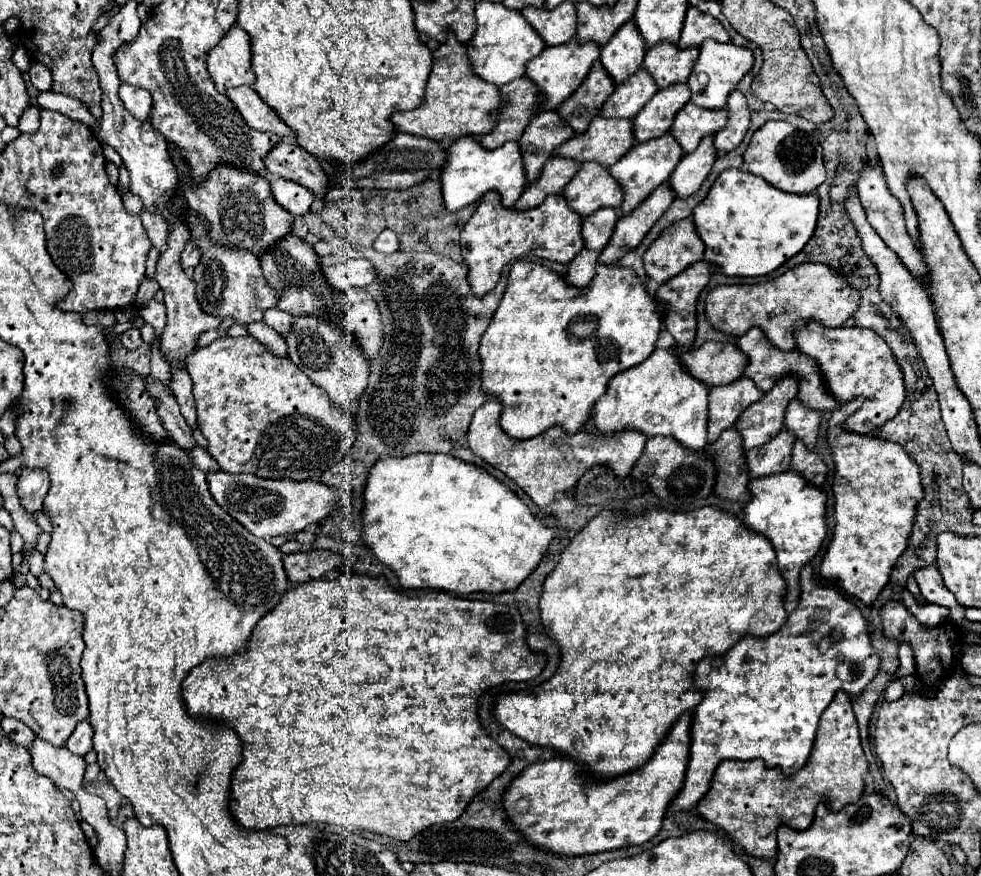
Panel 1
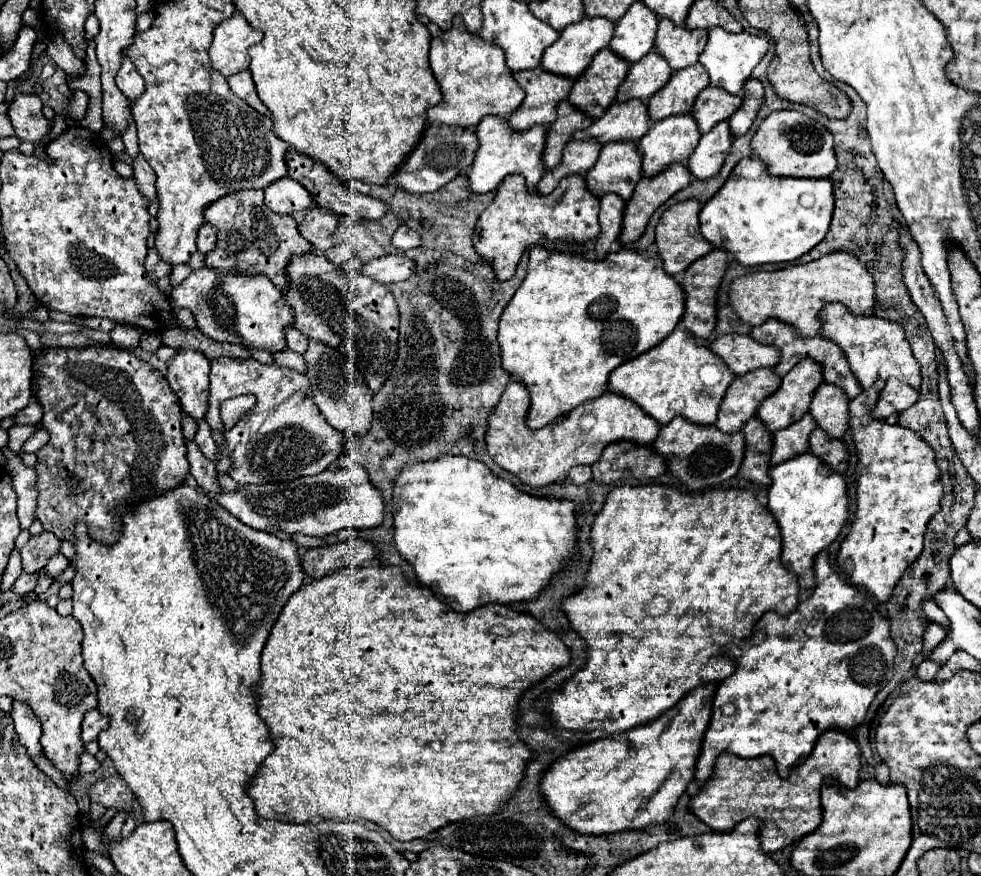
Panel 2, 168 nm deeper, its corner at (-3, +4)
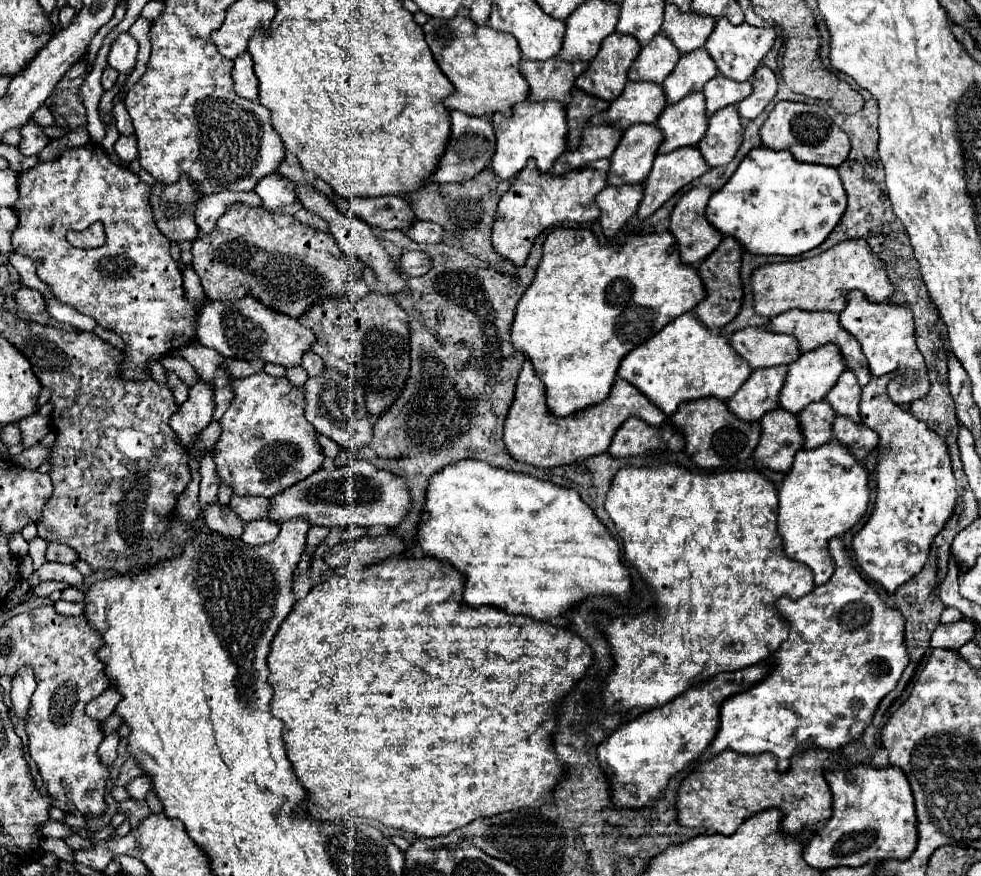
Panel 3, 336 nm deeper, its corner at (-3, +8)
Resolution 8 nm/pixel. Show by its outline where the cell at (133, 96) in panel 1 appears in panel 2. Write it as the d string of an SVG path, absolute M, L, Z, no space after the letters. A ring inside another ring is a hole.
M124 58L122 68L120 68L118 76L116 76L116 84L118 84L118 88L120 88L132 102L138 100L138 98L142 96L142 92L146 90L144 84L142 84L142 76L138 76L138 72L136 72L134 64L130 62L130 58Z

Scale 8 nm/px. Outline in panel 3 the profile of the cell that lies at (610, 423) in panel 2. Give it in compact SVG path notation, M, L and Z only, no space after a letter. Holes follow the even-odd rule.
M530 360L524 362L522 372L518 376L516 384L516 396L512 402L512 408L506 416L504 424L504 442L508 452L518 460L540 468L552 468L558 464L572 464L582 458L590 458L596 454L602 454L608 450L614 432L626 422L626 418L636 416L642 418L648 424L660 426L666 420L666 414L658 410L656 404L652 404L636 386L630 382L618 378L612 386L610 396L596 406L590 406L582 412L574 412L570 416L558 418L546 408L546 386L542 380L538 380L534 366Z

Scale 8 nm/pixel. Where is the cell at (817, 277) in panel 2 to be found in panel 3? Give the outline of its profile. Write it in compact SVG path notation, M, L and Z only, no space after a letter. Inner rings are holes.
M862 238L844 240L814 258L764 264L752 274L752 288L756 312L770 318L792 308L808 312L830 310L838 314L846 308L846 296L850 290L862 290L872 302L886 302L894 292L882 260L870 252L870 246Z

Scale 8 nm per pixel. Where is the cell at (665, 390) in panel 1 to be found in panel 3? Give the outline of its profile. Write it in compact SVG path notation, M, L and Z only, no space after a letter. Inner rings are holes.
M694 312L682 314L650 340L628 352L618 370L620 378L636 386L668 416L676 412L678 404L688 400L706 396L728 400L738 392L738 388L748 380L750 374L750 364L732 350L728 338L708 330L694 316Z

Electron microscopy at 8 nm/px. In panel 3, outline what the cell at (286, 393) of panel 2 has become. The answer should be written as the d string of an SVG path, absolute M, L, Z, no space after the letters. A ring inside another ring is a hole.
M258 372L254 376L232 380L234 400L226 414L220 418L222 434L216 442L216 472L220 480L232 488L236 496L264 496L272 498L282 494L286 488L296 482L308 478L316 470L322 468L324 454L320 444L316 442L316 430L304 418L304 390L290 386L286 378L272 378L266 372Z

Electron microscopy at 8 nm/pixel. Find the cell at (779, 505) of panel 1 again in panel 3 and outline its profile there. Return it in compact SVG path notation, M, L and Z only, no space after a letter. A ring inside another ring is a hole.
M832 440L814 450L796 452L792 470L786 474L778 496L778 532L788 558L812 568L816 586L828 582L834 572L828 540L848 532L866 514L870 502L868 470L852 456L846 444Z

